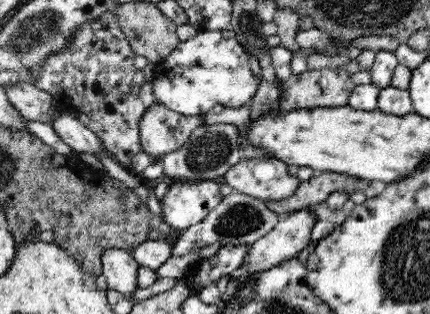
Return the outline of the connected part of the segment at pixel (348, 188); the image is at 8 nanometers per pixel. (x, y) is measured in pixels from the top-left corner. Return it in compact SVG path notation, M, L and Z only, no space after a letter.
M315 171L311 180L300 182L291 197L279 201L265 201L265 205L278 215L292 213L302 208L307 209L311 204L326 202L333 192L341 191L350 196L354 192L364 193L369 186L370 184L365 184L361 179L347 174Z

